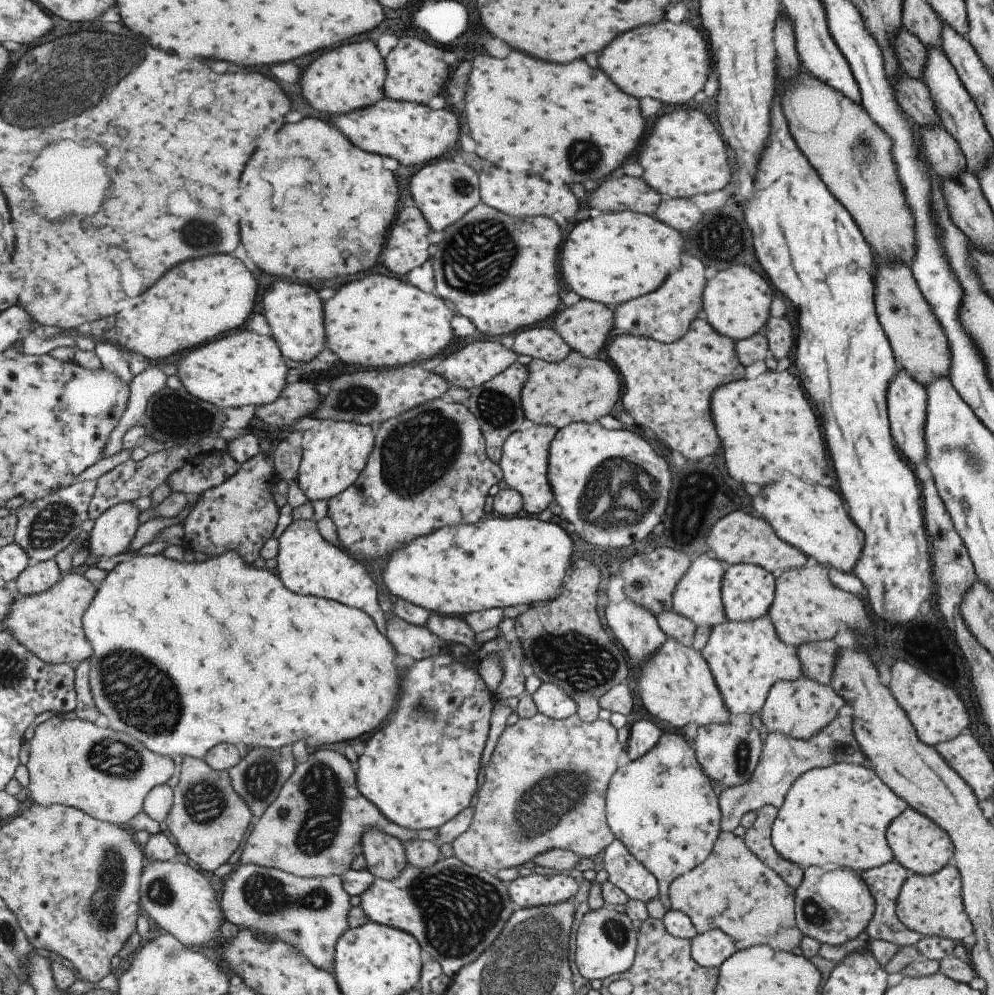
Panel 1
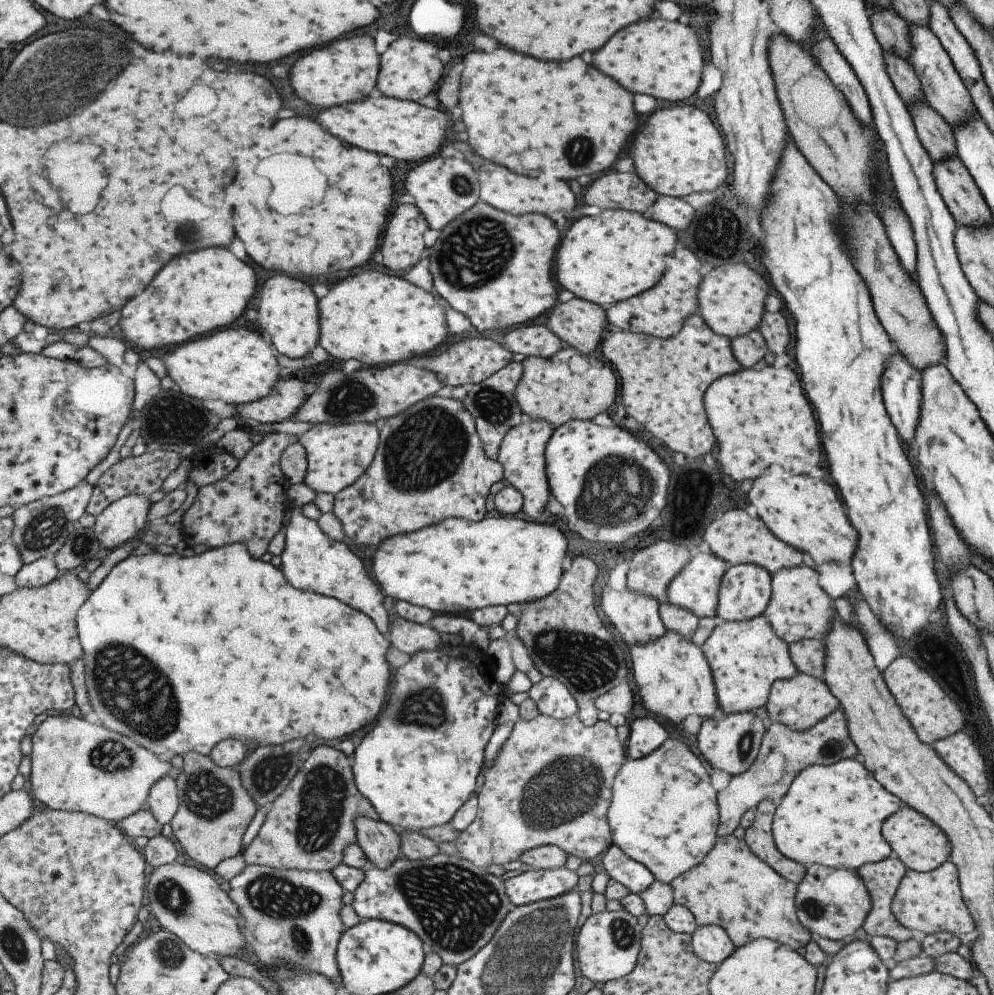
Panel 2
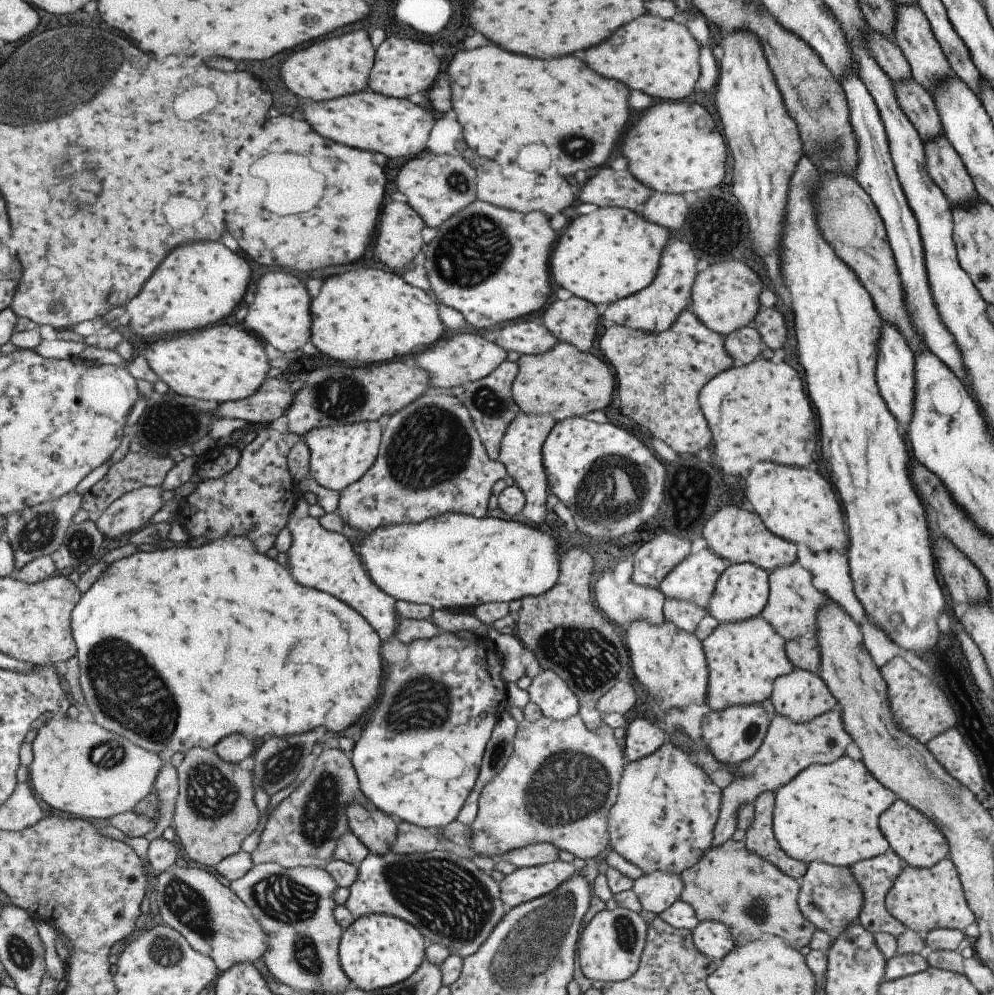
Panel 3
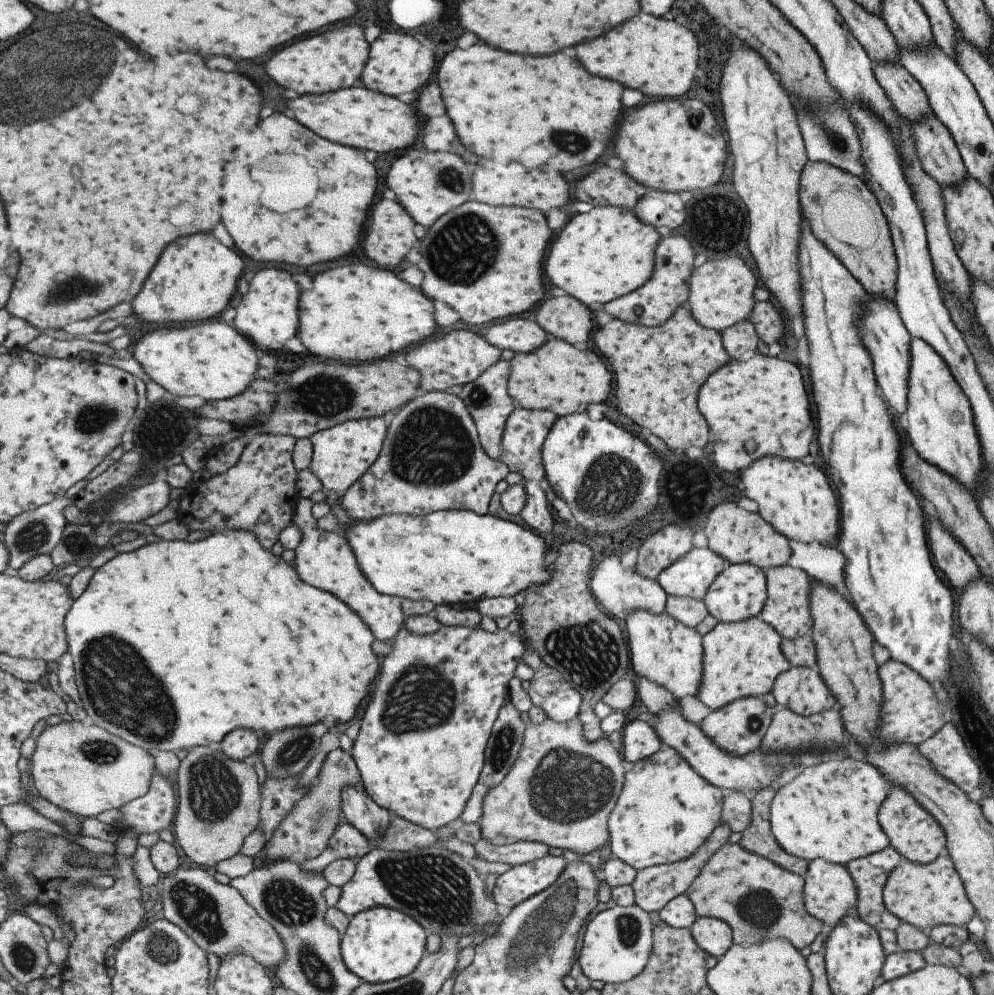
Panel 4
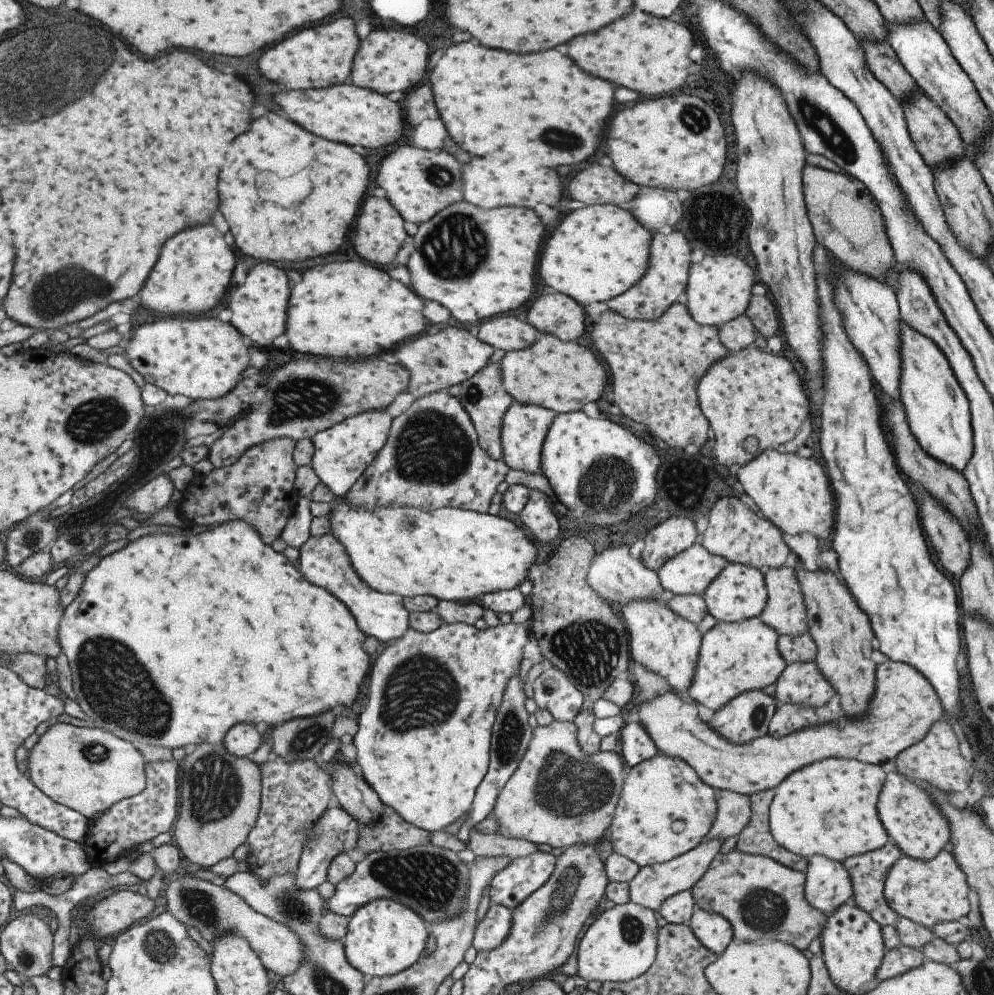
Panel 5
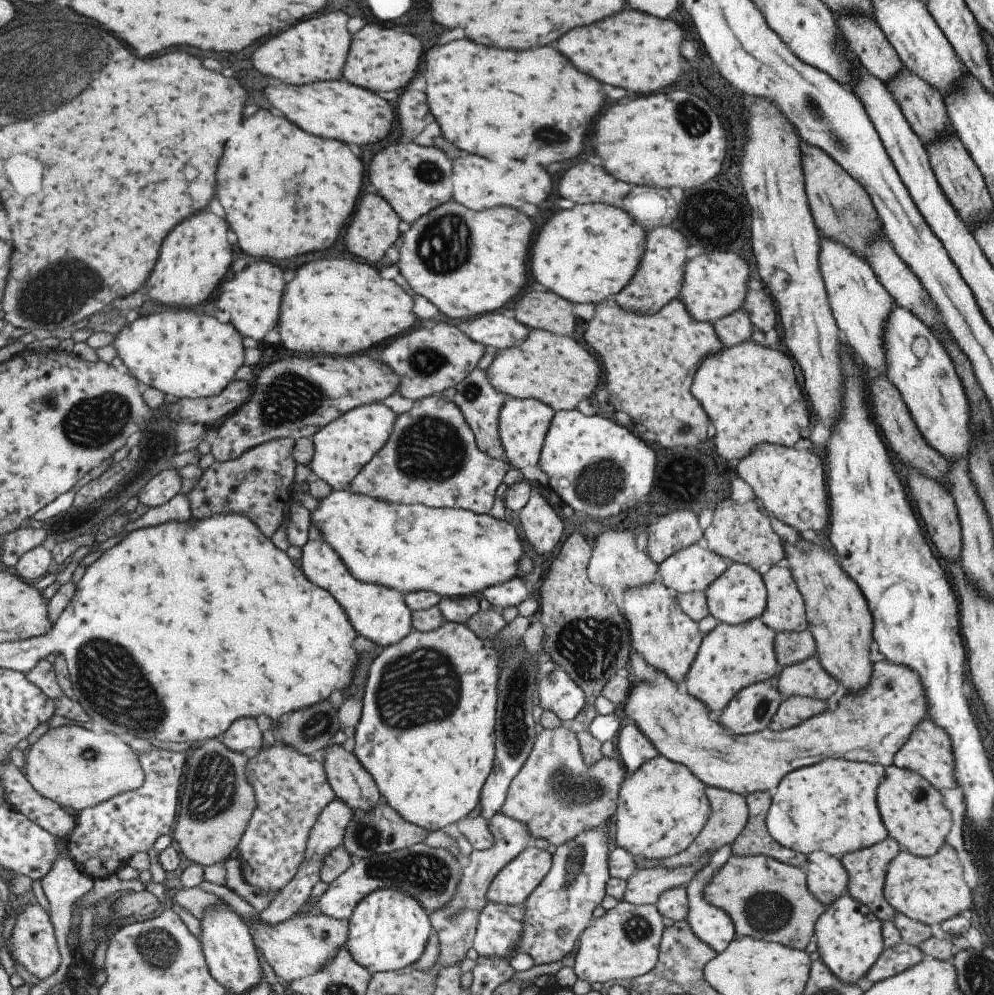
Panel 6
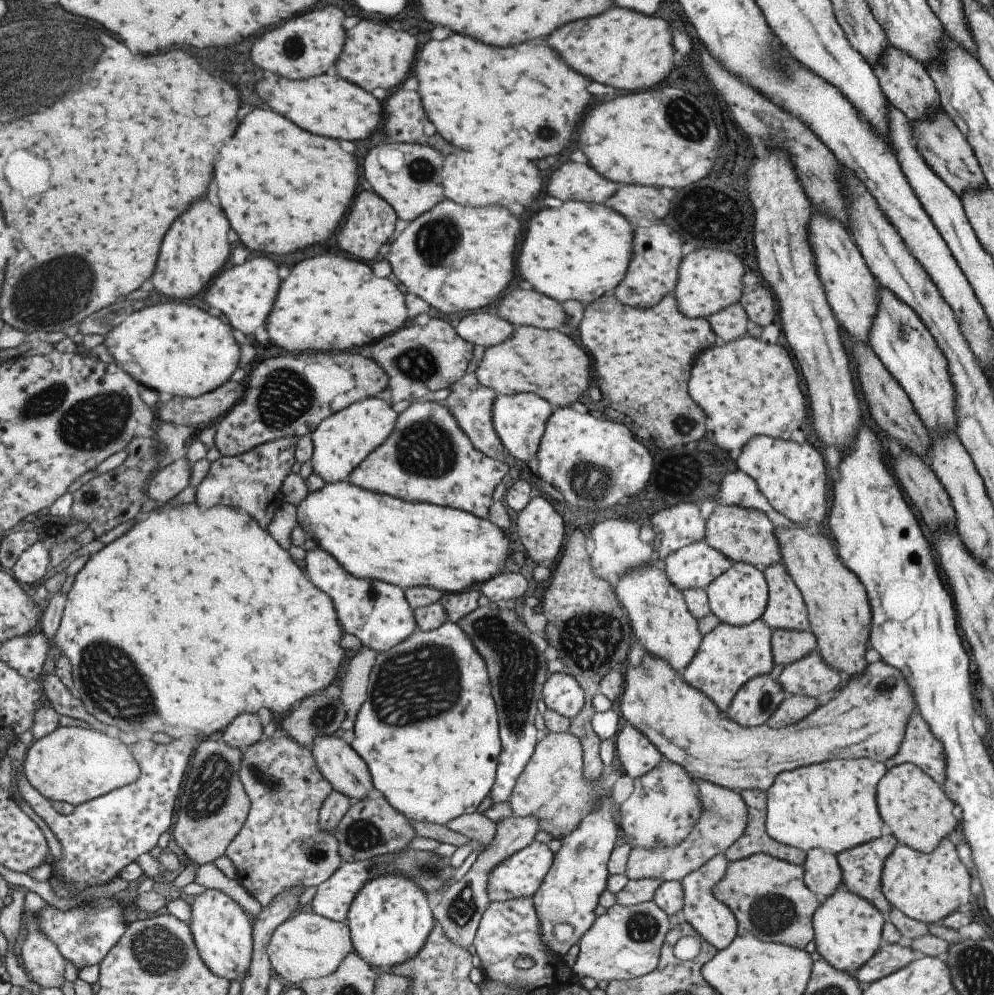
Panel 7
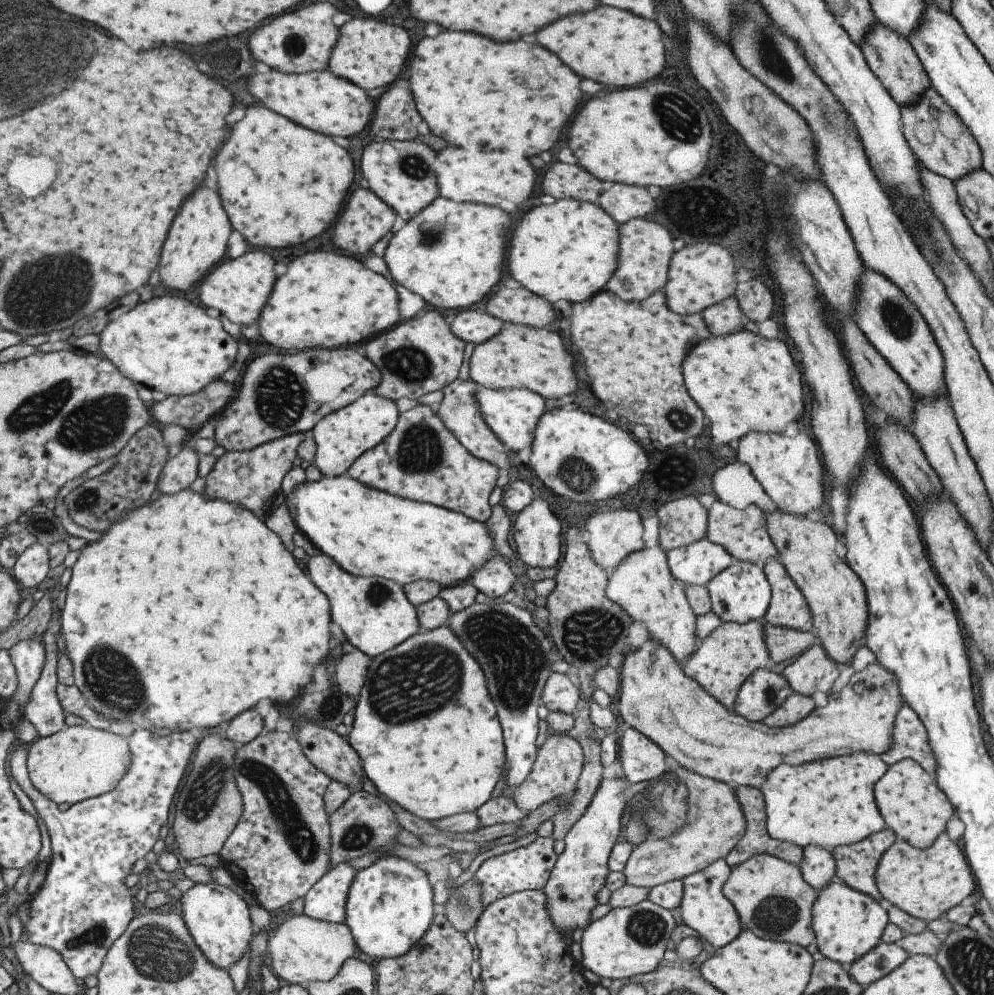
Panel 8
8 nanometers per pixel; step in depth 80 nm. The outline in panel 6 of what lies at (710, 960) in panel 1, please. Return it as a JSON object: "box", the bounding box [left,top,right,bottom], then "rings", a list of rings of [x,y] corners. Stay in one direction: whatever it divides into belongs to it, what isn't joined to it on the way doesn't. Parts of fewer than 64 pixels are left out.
{"box":[683,844,735,954],"rings":[[[730,844],[721,846],[719,850],[710,856],[707,864],[705,864],[699,872],[695,872],[693,878],[687,880],[687,884],[683,886],[683,890],[685,890],[687,896],[687,916],[685,916],[685,922],[691,928],[693,934],[695,934],[701,942],[705,942],[716,954],[725,950],[729,942],[735,939],[735,932],[731,918],[729,918],[721,908],[705,902],[705,898],[703,898],[703,888],[705,888],[705,884],[721,870],[721,866],[730,858],[730,851]]]}

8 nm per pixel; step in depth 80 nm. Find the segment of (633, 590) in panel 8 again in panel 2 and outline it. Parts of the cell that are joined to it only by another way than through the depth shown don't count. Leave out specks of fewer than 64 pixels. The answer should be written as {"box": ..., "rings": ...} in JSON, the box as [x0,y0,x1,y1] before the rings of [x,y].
{"box":[630,630,719,724],"rings":[[[665,630],[665,634],[654,641],[644,645],[630,645],[631,654],[631,676],[633,684],[637,685],[637,692],[643,706],[655,714],[655,716],[665,716],[673,724],[680,723],[689,714],[695,714],[699,718],[708,719],[719,714],[717,697],[712,681],[711,671],[707,659],[702,650],[691,641],[685,641],[677,633]]]}

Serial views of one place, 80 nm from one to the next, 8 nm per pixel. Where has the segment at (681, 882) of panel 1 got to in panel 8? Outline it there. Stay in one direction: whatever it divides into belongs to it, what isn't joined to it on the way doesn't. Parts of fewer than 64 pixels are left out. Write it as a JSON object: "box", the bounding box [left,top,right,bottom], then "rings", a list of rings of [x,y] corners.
{"box":[721,854,818,948],"rings":[[[757,854],[730,868],[721,894],[733,904],[741,930],[751,930],[758,938],[806,948],[815,940],[811,929],[811,906],[818,892],[803,881],[797,865],[769,854]]]}

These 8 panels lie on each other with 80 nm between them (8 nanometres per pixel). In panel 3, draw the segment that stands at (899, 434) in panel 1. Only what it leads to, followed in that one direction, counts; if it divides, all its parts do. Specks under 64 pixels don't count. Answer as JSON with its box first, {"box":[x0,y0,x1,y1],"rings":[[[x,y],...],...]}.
{"box":[875,321,914,426],"rings":[[[882,321],[881,336],[879,336],[879,354],[877,354],[877,368],[875,368],[875,378],[877,378],[877,388],[887,404],[887,410],[893,414],[893,418],[907,426],[911,420],[913,412],[913,372],[914,354],[909,350],[904,338],[900,335],[892,323]]]}

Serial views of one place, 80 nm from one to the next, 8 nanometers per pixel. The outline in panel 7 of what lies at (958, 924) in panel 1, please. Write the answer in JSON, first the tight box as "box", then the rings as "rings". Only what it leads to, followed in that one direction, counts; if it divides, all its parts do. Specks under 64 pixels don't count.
{"box":[880,837,969,924],"rings":[[[947,837],[929,854],[916,852],[909,846],[898,844],[885,858],[881,868],[880,890],[892,909],[899,910],[912,920],[925,924],[937,922],[969,902],[969,876],[955,854],[955,846]]]}

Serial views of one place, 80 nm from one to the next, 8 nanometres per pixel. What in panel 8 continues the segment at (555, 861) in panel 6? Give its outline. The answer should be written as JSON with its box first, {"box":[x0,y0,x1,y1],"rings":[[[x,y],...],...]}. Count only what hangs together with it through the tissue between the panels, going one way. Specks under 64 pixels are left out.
{"box":[542,778,628,932],"rings":[[[602,778],[584,814],[569,828],[563,838],[565,848],[557,856],[549,880],[542,889],[547,900],[545,912],[557,930],[570,932],[577,928],[585,929],[590,924],[590,910],[599,904],[596,895],[604,887],[609,872],[608,857],[619,836],[619,820],[628,803],[624,788],[625,781],[621,778]]]}

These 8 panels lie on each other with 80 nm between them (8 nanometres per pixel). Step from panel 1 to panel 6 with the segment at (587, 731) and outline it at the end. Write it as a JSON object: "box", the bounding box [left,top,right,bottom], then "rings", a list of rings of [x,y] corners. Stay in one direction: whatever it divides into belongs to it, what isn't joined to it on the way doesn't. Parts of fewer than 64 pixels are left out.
{"box":[498,723,627,847],"rings":[[[563,723],[553,730],[538,728],[531,752],[529,752],[527,760],[523,762],[521,770],[511,780],[505,802],[498,812],[501,812],[507,818],[521,822],[523,826],[527,826],[527,832],[532,839],[543,838],[545,842],[557,847],[563,842],[575,838],[583,830],[604,826],[605,821],[614,814],[618,791],[625,776],[627,776],[627,773],[619,760],[614,759],[609,760],[609,782],[587,781],[589,780],[587,778],[587,766],[583,762],[576,737],[568,724]]]}

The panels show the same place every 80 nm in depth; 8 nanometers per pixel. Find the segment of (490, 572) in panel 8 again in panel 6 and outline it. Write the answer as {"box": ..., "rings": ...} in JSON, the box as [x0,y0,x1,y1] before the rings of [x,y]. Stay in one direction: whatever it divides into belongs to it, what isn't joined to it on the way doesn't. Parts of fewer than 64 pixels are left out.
{"box":[479,576,531,610],"rings":[[[513,576],[511,580],[485,588],[479,596],[485,599],[490,607],[499,610],[509,606],[517,607],[523,600],[531,597],[531,594],[523,580]]]}

